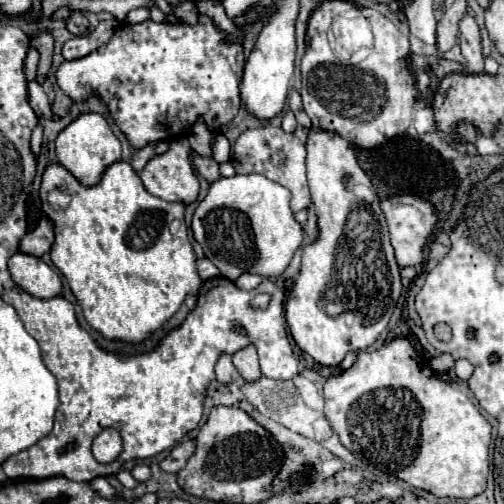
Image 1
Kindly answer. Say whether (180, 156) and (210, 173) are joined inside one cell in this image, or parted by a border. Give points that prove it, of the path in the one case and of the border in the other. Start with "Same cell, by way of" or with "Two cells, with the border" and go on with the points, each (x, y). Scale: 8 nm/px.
Two cells, with the border (192, 152), (191, 163), (199, 177)

